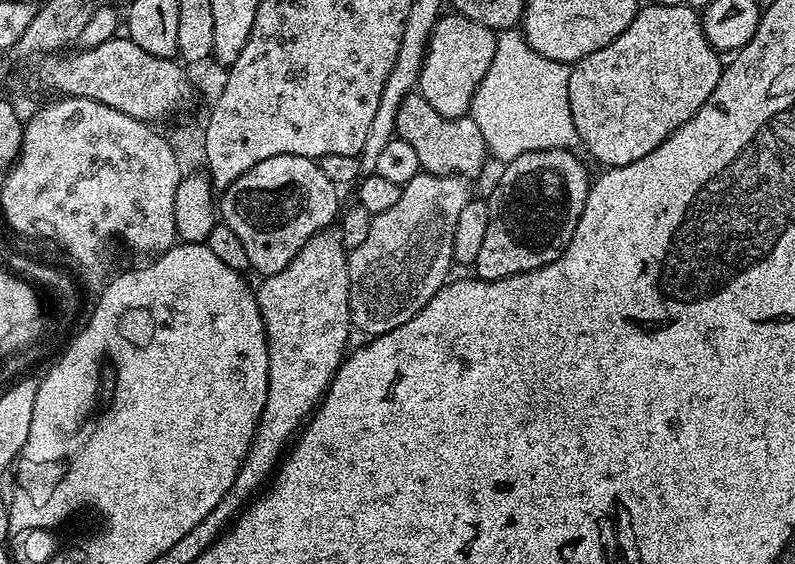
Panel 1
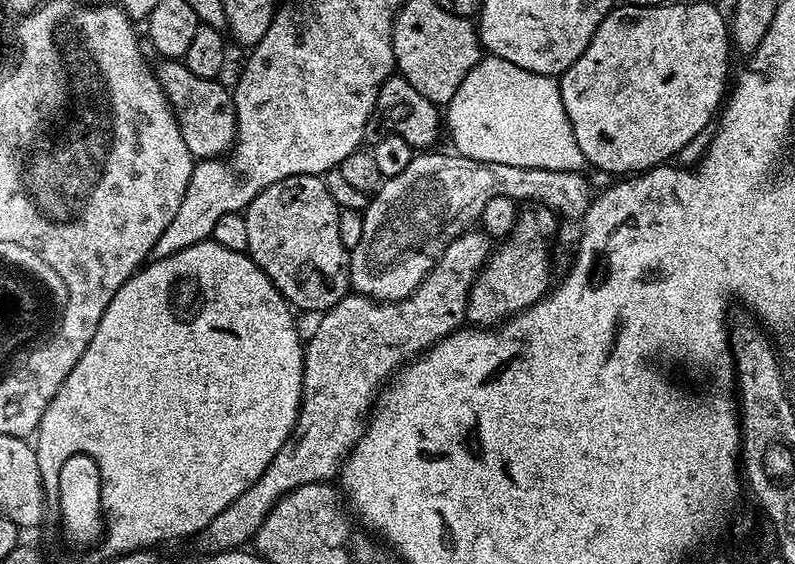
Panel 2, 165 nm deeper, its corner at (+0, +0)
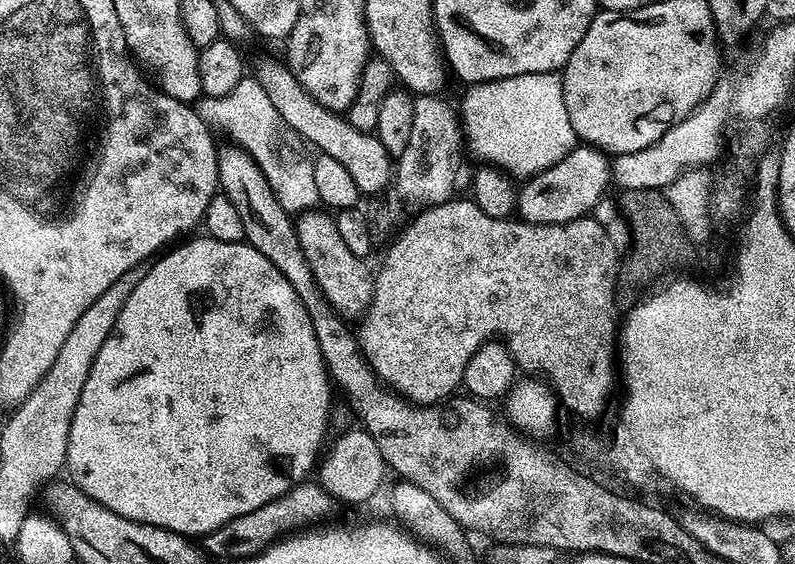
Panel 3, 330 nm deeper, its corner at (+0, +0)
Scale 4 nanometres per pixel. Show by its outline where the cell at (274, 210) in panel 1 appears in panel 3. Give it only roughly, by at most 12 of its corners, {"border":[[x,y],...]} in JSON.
{"border":[[327,211],[295,221],[321,294],[337,314],[359,317],[373,269],[354,255]]}

